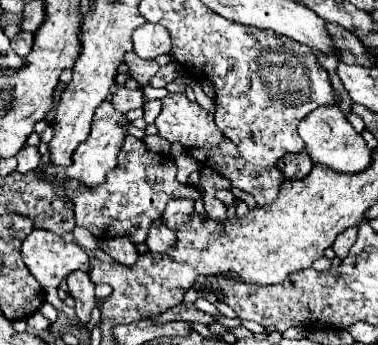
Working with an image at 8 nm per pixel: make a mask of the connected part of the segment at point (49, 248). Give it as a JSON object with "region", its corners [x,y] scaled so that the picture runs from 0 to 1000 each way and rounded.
{"region":[[[85,667],[69,696],[58,701],[58,754],[74,771],[79,794],[111,823],[111,835],[122,841],[119,870],[143,887],[153,901],[175,904],[185,945],[201,945],[201,910],[196,893],[177,887],[153,861],[153,823],[164,817],[164,806],[175,806],[180,794],[201,788],[201,783],[233,783],[238,777],[238,754],[233,736],[201,707],[201,701],[175,701],[164,684],[143,678],[143,672],[122,672],[122,667]]]}

